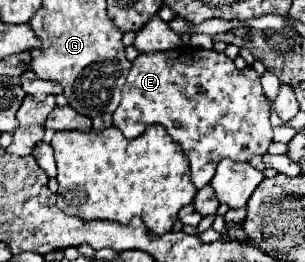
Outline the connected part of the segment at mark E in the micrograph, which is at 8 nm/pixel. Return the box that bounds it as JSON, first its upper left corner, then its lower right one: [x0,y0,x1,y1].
[113,49,272,189]

